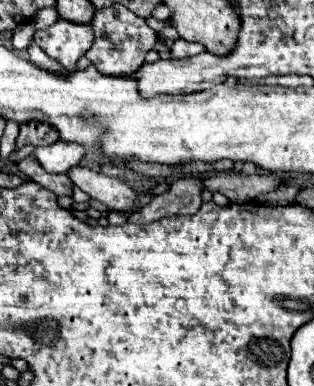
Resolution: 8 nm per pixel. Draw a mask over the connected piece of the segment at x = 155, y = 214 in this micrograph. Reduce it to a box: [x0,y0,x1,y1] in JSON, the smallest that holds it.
[129,178,201,224]

